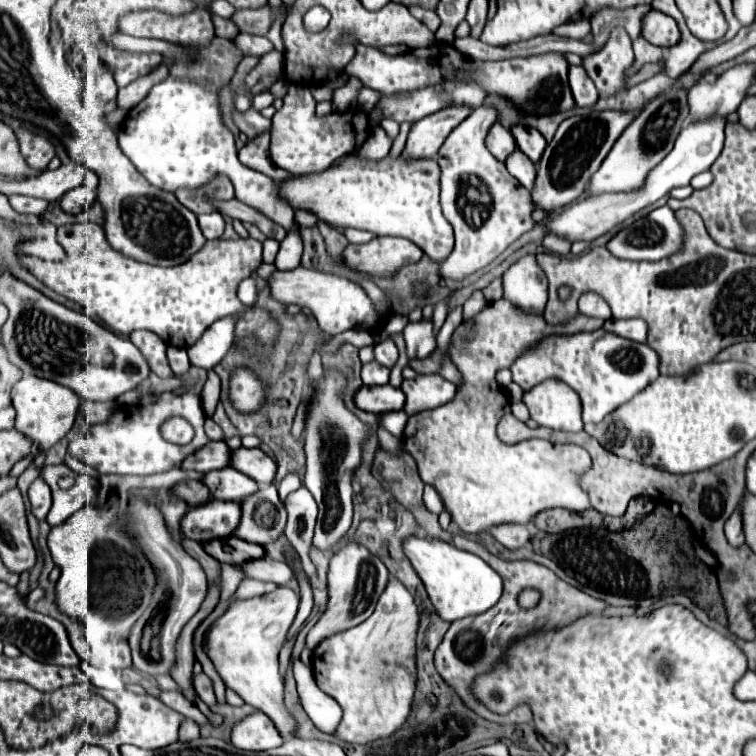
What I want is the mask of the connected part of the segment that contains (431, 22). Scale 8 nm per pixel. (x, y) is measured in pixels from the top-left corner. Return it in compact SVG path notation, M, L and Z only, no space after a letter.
M412 5L412 7L410 7L410 13L416 15L416 19L420 19L432 33L436 33L436 29L438 29L438 25L440 25L440 17L438 17L434 11L428 11L428 9L422 9L422 7L418 7L418 5Z

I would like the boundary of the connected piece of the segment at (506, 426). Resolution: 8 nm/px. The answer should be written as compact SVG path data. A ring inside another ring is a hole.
M506 415L502 417L502 421L498 423L498 437L504 443L518 443L518 441L526 441L526 439L546 439L548 429L546 427L538 427L538 429L530 429L526 423L518 421L514 415Z

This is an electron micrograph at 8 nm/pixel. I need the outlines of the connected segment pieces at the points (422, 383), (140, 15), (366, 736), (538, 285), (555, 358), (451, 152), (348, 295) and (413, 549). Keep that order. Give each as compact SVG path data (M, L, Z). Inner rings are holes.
M416 375L414 379L404 379L400 389L406 395L404 411L408 415L416 415L420 411L440 407L456 395L456 385L440 375L430 375L430 377L424 375L420 379Z
M202 7L200 11L190 11L188 15L164 15L160 11L134 11L118 19L118 31L134 37L154 37L172 43L194 43L194 45L206 43L208 39L214 37L214 25L210 13Z
M390 577L376 611L364 623L338 633L314 649L312 669L318 687L334 697L344 717L336 735L348 743L370 743L392 735L410 715L416 663L414 643L418 629L418 609L410 591Z
M524 255L514 265L510 265L510 269L504 273L504 297L528 313L544 313L548 299L548 281L542 267L536 263L536 255Z
M604 329L580 335L548 335L540 347L532 347L532 351L520 355L512 363L510 371L514 383L518 383L524 391L550 377L568 383L582 401L584 423L600 423L600 419L630 401L660 375L656 351L652 351L646 343L634 343Z
M490 105L472 109L470 117L448 135L438 151L436 161L442 169L440 205L444 217L452 223L456 239L454 251L440 263L438 275L442 279L466 279L474 271L490 265L510 243L534 227L530 191L520 187L520 183L508 175L504 163L500 163L484 145L484 137L496 119L498 111Z
M296 267L292 271L274 271L274 275L268 279L270 293L276 301L284 305L304 305L312 311L316 317L320 329L328 335L336 335L348 329L372 329L380 325L380 315L374 309L372 301L368 299L366 291L358 287L356 283L338 277L338 275L328 275L316 269L306 269L306 267Z
M408 537L402 543L402 547L404 555L410 559L414 571L422 579L436 613L444 621L452 623L462 617L478 615L498 603L502 595L502 579L492 567L488 567L486 561L482 561L474 553L456 549L454 545L440 539L420 539L420 537Z

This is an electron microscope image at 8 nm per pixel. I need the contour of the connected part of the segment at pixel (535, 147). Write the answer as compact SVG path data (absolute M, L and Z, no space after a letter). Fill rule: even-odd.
M514 125L512 129L512 135L516 139L516 145L518 149L532 161L532 163L538 163L542 153L544 153L544 147L546 147L546 139L542 137L540 131L532 129L532 127L524 127L524 125Z

